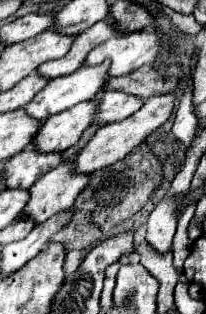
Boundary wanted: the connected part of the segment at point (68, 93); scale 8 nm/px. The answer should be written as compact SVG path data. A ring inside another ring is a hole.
M108 64L82 66L70 76L58 76L46 84L42 92L26 106L26 112L38 120L46 120L52 114L58 114L66 108L72 108L78 102L92 100L98 92L104 90Z

